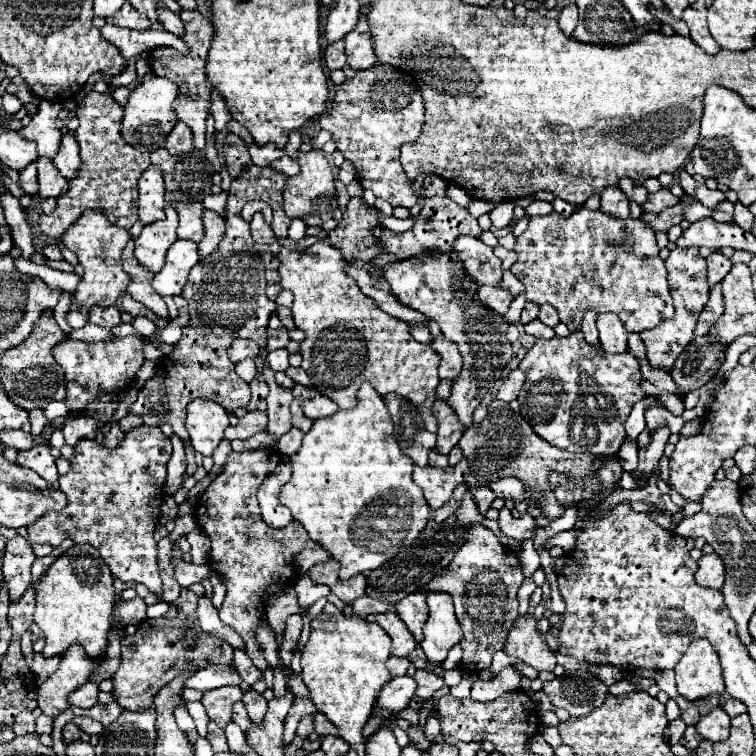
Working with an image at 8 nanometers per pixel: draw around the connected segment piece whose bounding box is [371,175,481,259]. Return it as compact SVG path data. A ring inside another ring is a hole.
M427 175L423 181L425 187L425 203L421 207L421 213L415 217L415 223L409 231L403 233L391 233L389 229L385 229L383 225L375 225L371 229L373 237L379 239L381 247L385 249L385 253L395 255L395 259L411 259L411 257L419 257L419 255L439 255L439 253L449 253L453 239L457 239L459 235L471 235L471 237L481 237L481 227L477 223L477 219L463 207L459 207L455 201L451 201L445 191L449 187L449 181L437 177L437 175Z

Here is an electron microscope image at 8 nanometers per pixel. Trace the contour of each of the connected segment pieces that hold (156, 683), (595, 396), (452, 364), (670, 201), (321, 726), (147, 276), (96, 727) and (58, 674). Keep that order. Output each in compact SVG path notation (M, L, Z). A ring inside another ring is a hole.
M181 589L181 595L169 605L167 615L159 619L145 619L137 627L135 635L121 639L121 665L113 675L113 693L119 707L125 711L149 709L161 687L165 687L181 671L205 665L205 657L213 659L213 663L233 661L233 649L229 643L201 631L197 621L197 601L199 597L193 591Z
M571 333L569 337L537 339L533 349L521 361L521 371L527 375L525 387L521 389L519 405L521 415L533 427L533 431L547 443L571 451L571 453L591 453L591 455L617 455L621 443L625 441L625 419L639 399L645 397L639 387L641 373L639 361L631 355L597 355L597 351L583 341L583 333Z
M433 337L431 343L435 353L441 355L441 363L439 363L439 377L441 379L453 379L459 375L461 371L461 355L457 351L457 345L453 341L449 341L447 337Z
M661 189L661 191L651 193L651 195L647 197L647 201L643 203L643 211L645 211L645 213L649 213L649 211L659 213L659 211L665 209L665 207L673 207L677 201L679 201L679 199L677 199L669 189Z
M321 713L313 715L313 727L315 727L315 733L319 735L337 735L337 729L333 727L333 723L329 723L329 719L325 719L325 715Z
M129 239L129 243L125 245L125 249L123 249L123 253L121 253L121 261L123 261L125 273L131 277L131 283L129 283L129 287L127 287L127 293L129 293L133 299L141 301L145 307L149 307L155 315L161 315L163 319L167 319L167 317L169 317L167 305L165 305L163 297L157 295L157 293L153 291L153 287L151 287L153 273L145 271L145 269L137 263L137 259L135 259L135 255L133 255L133 241L131 241L131 239Z
M77 716L72 719L72 722L74 722L82 732L89 735L102 735L103 731L105 731L105 727L103 727L100 722L93 721L93 719L88 717Z
M71 645L63 655L59 669L37 687L37 703L43 715L57 717L63 713L69 703L67 697L81 685L89 681L89 675L93 671L93 659L85 653L81 645Z

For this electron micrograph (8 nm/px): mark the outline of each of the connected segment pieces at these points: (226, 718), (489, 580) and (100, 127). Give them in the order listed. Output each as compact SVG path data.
M219 687L213 691L205 691L201 703L203 703L207 715L221 729L225 729L225 725L231 721L231 707L233 707L233 703L241 701L241 697L243 697L241 687Z
M473 523L469 527L469 535L465 545L455 553L453 563L445 573L435 575L433 581L427 583L425 591L443 591L453 597L455 617L463 629L463 667L471 671L481 671L489 667L489 659L495 651L503 649L505 635L509 627L517 619L517 589L523 583L519 557L505 549L495 533L481 523Z
M89 91L83 103L77 107L79 127L75 131L75 139L81 147L79 177L73 177L69 181L69 191L57 197L55 211L51 215L39 217L37 221L39 231L49 239L59 239L67 231L67 227L71 227L87 209L103 211L111 223L123 229L129 229L137 221L137 181L151 163L149 153L141 153L135 147L123 143L121 115L123 107L117 105L111 95L97 91Z

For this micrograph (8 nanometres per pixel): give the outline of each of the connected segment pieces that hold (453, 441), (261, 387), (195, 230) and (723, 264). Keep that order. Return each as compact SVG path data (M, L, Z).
M435 401L433 403L433 415L439 421L439 429L437 429L437 445L435 449L443 455L449 455L449 451L457 445L457 441L463 435L461 423L459 419L453 415L453 409L445 403L445 401Z
M257 374L249 383L249 387L251 391L251 400L246 409L252 411L256 409L256 405L260 400L267 397L269 391L263 374Z
M173 201L171 207L177 209L177 213L179 213L177 237L179 239L191 239L191 241L199 243L201 241L201 235L203 235L203 223L201 223L203 205L197 203L197 201L193 201L193 203Z
M711 253L707 259L707 281L709 285L717 285L725 279L725 275L731 271L731 261L721 253Z

